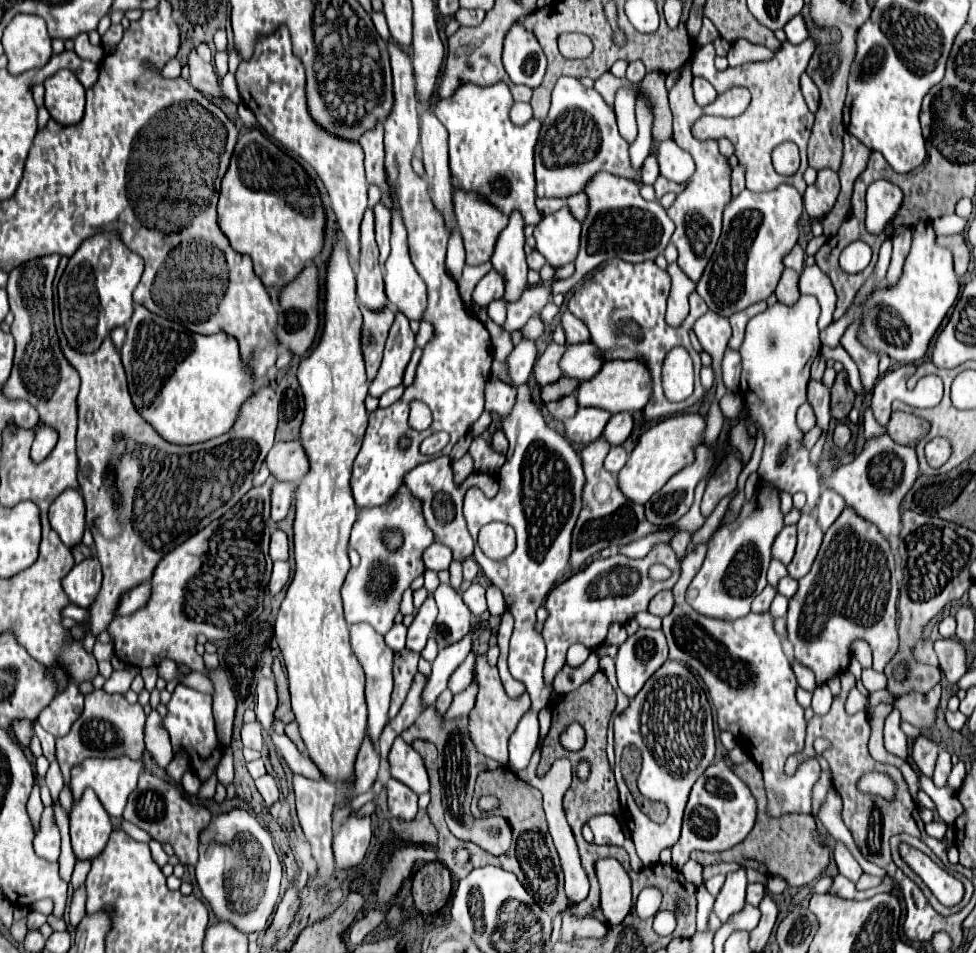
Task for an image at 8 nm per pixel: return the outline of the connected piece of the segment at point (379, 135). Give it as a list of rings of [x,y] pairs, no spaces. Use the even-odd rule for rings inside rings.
[[[377,124],[375,130],[369,130],[359,140],[363,154],[365,154],[365,172],[367,182],[379,186],[381,190],[381,202],[393,210],[393,198],[389,192],[389,186],[385,182],[385,168],[383,168],[383,124]]]

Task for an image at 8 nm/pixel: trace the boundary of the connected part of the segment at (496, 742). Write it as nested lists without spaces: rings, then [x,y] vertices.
[[[485,654],[477,656],[475,678],[477,678],[477,684],[479,684],[479,692],[477,692],[475,706],[469,712],[469,738],[475,744],[477,752],[481,752],[487,758],[493,758],[497,762],[507,762],[509,760],[509,752],[507,752],[509,736],[515,732],[517,722],[521,720],[521,716],[529,710],[529,704],[531,704],[529,694],[525,692],[525,694],[521,694],[517,698],[509,698],[505,694],[505,690],[503,690],[497,668],[489,666]]]

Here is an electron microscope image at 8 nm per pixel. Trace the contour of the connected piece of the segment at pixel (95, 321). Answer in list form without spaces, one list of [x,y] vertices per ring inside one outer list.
[[[103,232],[85,240],[69,258],[59,280],[59,312],[61,328],[69,346],[81,354],[95,352],[109,332],[125,326],[133,314],[133,290],[143,274],[141,256],[129,252],[115,232]]]

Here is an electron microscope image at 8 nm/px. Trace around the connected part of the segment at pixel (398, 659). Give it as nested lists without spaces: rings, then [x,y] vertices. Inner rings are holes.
[[[407,648],[395,652],[395,662],[393,662],[393,682],[395,684],[393,684],[393,692],[391,692],[389,718],[395,718],[405,702],[413,676],[417,674],[417,660],[419,660],[419,654],[415,654]]]

